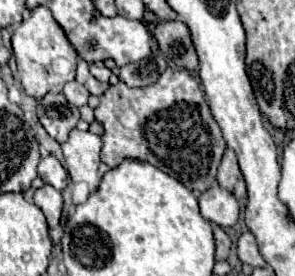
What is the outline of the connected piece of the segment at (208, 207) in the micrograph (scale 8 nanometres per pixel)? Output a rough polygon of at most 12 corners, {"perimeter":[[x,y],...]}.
{"perimeter":[[222,186],[202,192],[200,214],[226,228],[238,222],[238,200]]}

